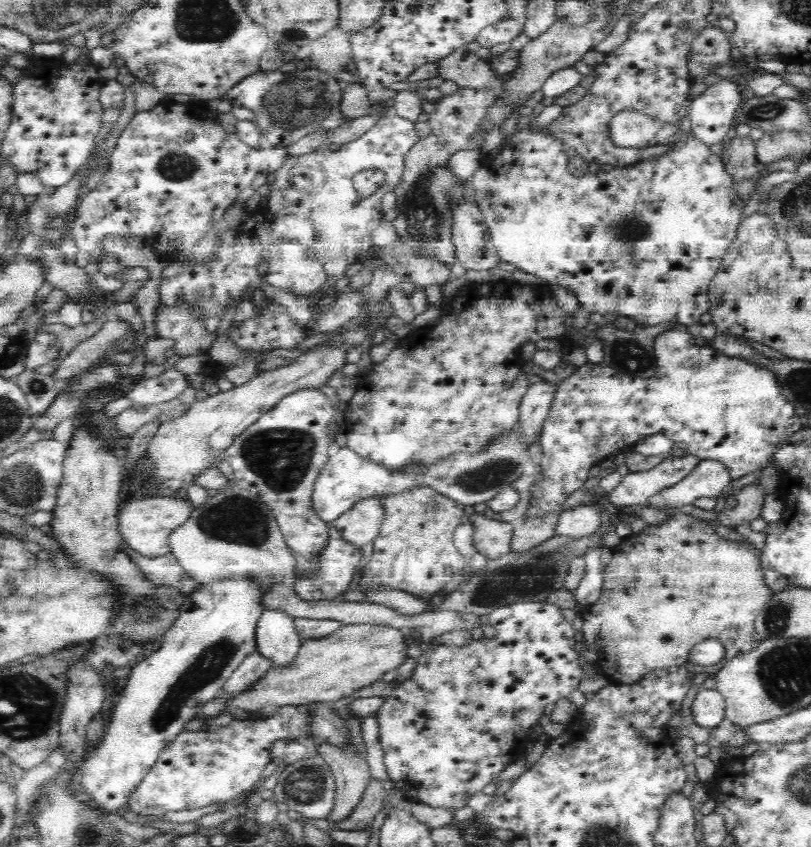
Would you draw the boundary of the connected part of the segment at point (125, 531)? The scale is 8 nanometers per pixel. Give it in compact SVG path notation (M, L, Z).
M156 495L134 499L119 511L119 529L125 543L146 556L162 556L171 552L171 537L190 520L193 506L183 495Z

